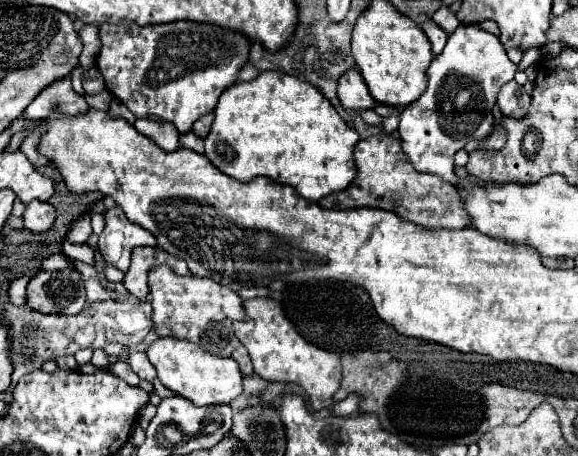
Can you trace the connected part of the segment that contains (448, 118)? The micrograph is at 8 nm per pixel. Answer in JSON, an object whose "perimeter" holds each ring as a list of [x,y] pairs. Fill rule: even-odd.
{"perimeter":[[[475,24],[459,26],[453,34],[449,34],[443,52],[433,58],[427,70],[429,80],[425,92],[401,112],[401,148],[409,164],[413,164],[417,172],[433,174],[455,184],[455,152],[461,150],[469,140],[481,140],[491,134],[493,104],[499,88],[513,80],[517,70],[524,71],[538,62],[541,55],[541,49],[530,48],[519,64],[513,64],[507,58],[501,40]],[[445,128],[449,128],[449,132]]]}

